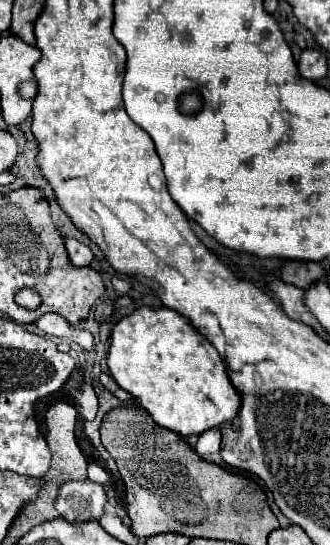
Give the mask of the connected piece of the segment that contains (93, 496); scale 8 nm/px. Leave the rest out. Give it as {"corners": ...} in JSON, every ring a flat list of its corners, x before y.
{"corners":[[90,479,84,481,68,481,62,485,56,509,70,523,96,521,104,513,106,505,106,489,100,483]]}

